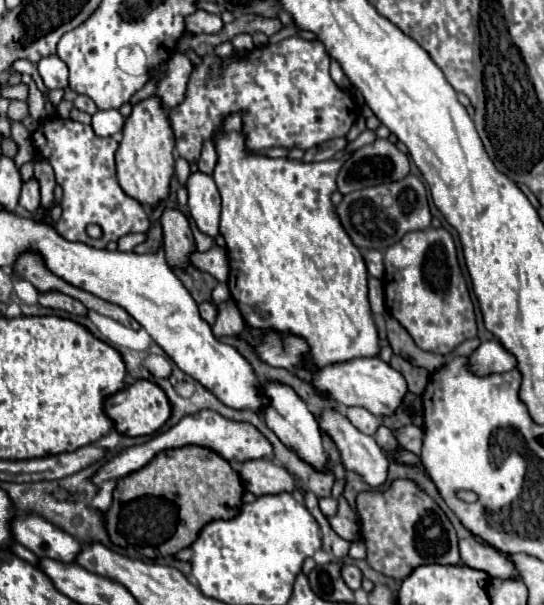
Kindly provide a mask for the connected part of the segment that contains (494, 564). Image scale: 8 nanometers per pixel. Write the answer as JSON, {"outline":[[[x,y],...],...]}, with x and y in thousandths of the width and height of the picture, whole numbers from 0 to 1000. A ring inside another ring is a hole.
{"outline":[[[871,886],[860,893],[846,893],[846,922],[857,936],[890,942],[904,955],[956,955],[956,945],[949,942],[949,936],[941,936],[938,922],[886,899]]]}

